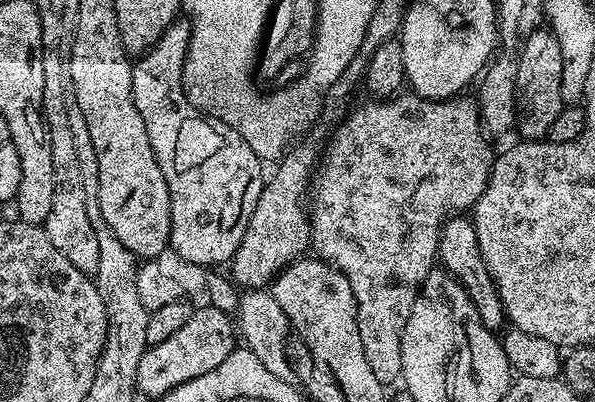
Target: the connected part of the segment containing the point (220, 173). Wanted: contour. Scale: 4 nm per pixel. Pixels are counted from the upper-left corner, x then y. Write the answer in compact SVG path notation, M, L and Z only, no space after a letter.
M187 27L179 28L166 29L157 44L132 64L133 99L137 103L137 111L141 111L141 119L145 119L145 131L149 131L149 147L153 147L153 155L169 187L170 248L173 253L175 249L181 260L188 261L191 265L223 267L230 262L237 247L241 247L241 235L245 235L245 227L249 227L249 215L253 215L253 207L257 207L257 199L261 199L265 184L265 165L255 154L253 147L249 147L247 140L233 131L233 127L211 120L206 113L189 103L183 90L183 68L191 31Z

